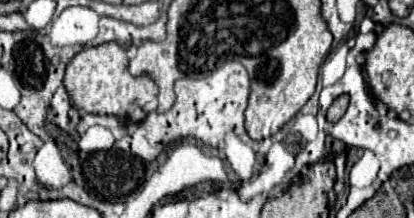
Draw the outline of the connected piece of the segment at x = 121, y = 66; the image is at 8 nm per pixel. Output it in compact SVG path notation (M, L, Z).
M104 42L78 52L66 66L64 86L78 110L112 116L128 116L134 106L144 106L158 94L158 86L152 78L132 76L128 72L128 56L118 42Z

